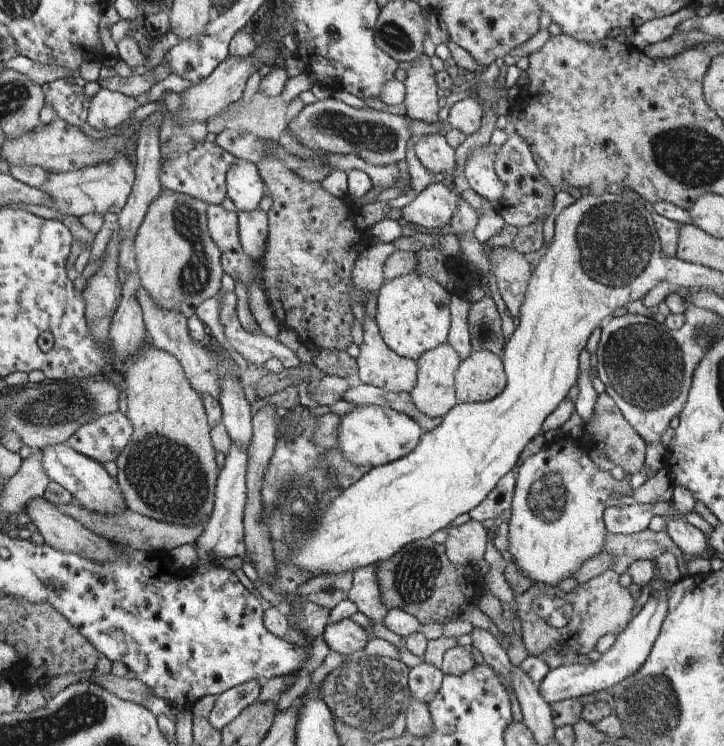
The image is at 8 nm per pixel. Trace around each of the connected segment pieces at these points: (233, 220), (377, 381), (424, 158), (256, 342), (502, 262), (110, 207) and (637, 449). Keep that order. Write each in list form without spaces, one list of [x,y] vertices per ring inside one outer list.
[[[222,205],[208,208],[210,236],[222,252],[243,250],[238,230],[237,211],[228,211]]]
[[[368,315],[365,316],[363,330],[364,342],[359,346],[360,355],[355,358],[360,380],[363,383],[383,388],[386,392],[411,393],[418,380],[417,361],[400,356],[397,352],[394,352],[385,343],[385,339],[381,336],[381,331],[374,318],[370,318]]]
[[[432,133],[415,137],[415,143],[412,144],[418,160],[424,168],[432,173],[447,173],[448,176],[454,176],[456,159],[454,148],[448,144],[444,136]]]
[[[228,290],[222,294],[222,308],[220,308],[220,322],[224,328],[224,336],[230,342],[228,348],[234,352],[241,365],[253,367],[262,366],[270,358],[278,358],[285,368],[298,368],[301,360],[286,346],[282,346],[277,339],[264,333],[253,334],[240,325],[236,312],[236,293]]]
[[[506,247],[488,249],[488,257],[496,276],[498,292],[507,306],[508,314],[516,320],[528,290],[528,280],[532,276],[530,257]]]
[[[116,154],[110,162],[86,166],[74,172],[49,172],[41,190],[52,198],[52,209],[68,216],[80,217],[90,213],[102,216],[108,212],[118,214],[129,200],[135,180],[135,167],[126,157]]]
[[[600,393],[596,401],[593,418],[584,424],[584,432],[592,436],[592,442],[602,450],[610,460],[620,466],[625,473],[637,474],[644,465],[647,443],[631,426],[622,411],[614,404],[614,399],[608,393]]]

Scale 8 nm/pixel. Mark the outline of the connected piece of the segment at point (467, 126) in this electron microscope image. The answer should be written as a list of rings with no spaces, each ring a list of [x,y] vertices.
[[[466,97],[454,102],[446,121],[452,128],[457,128],[464,134],[472,136],[481,127],[483,115],[482,104],[476,98]]]

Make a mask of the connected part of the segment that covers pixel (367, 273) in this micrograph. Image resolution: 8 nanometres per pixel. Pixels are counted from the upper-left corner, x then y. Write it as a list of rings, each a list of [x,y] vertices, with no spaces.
[[[373,242],[368,250],[358,256],[354,264],[354,280],[352,284],[360,290],[367,291],[369,286],[376,287],[379,283],[378,276],[384,272],[384,263],[397,249],[392,243]]]

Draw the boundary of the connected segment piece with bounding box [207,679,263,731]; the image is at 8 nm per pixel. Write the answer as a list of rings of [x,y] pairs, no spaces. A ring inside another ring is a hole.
[[[248,680],[226,690],[218,696],[207,717],[214,730],[222,730],[232,722],[247,706],[258,700],[263,681]]]

